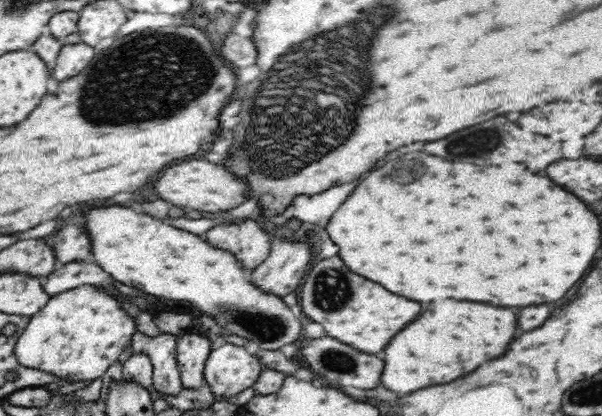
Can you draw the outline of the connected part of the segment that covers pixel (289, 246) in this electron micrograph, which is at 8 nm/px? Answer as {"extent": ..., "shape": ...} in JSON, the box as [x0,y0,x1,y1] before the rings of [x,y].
{"extent":[248,238,314,299],"shape":[[[273,238],[267,259],[248,273],[249,282],[265,294],[281,299],[294,292],[303,280],[314,257],[307,243]]]}

